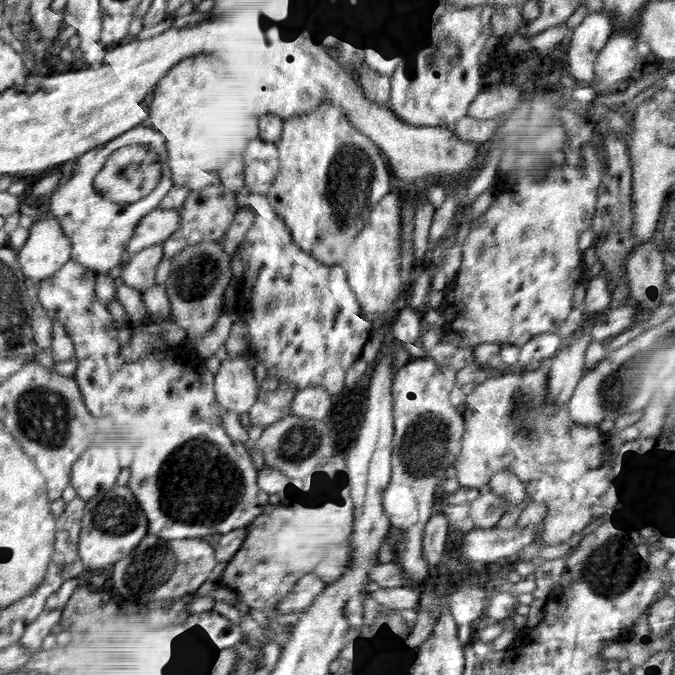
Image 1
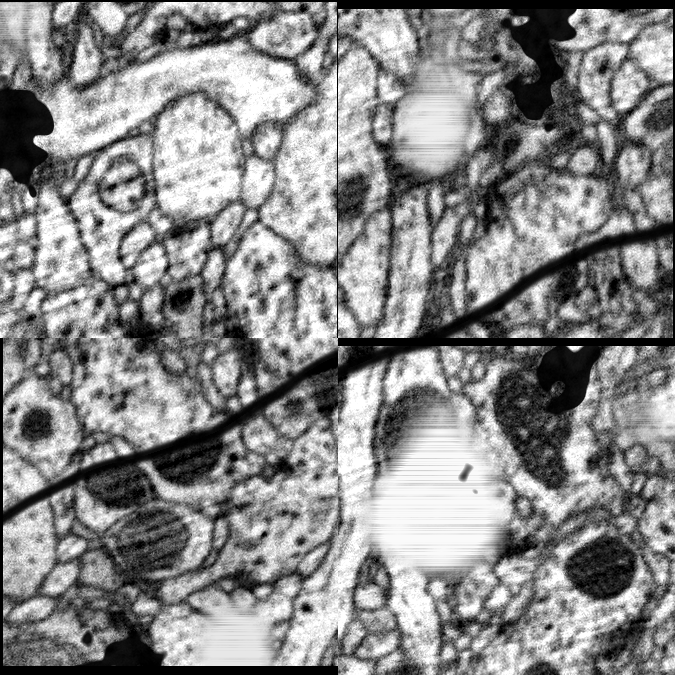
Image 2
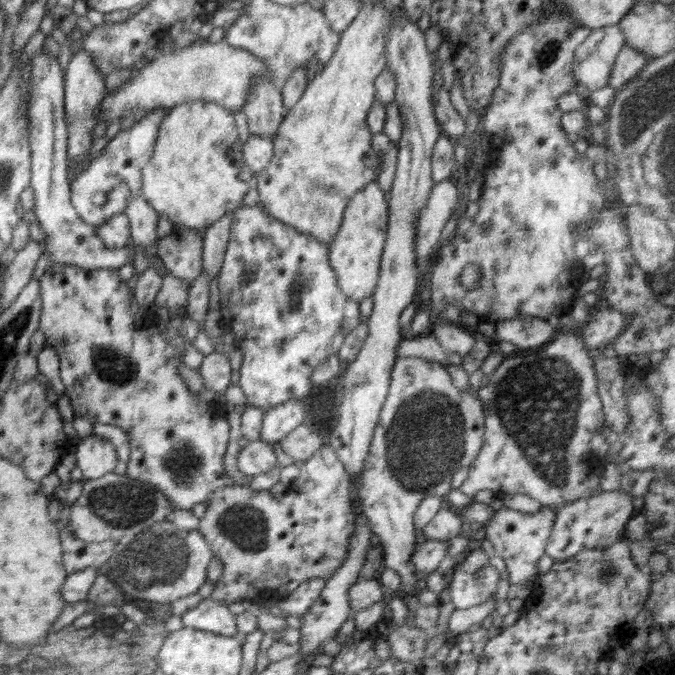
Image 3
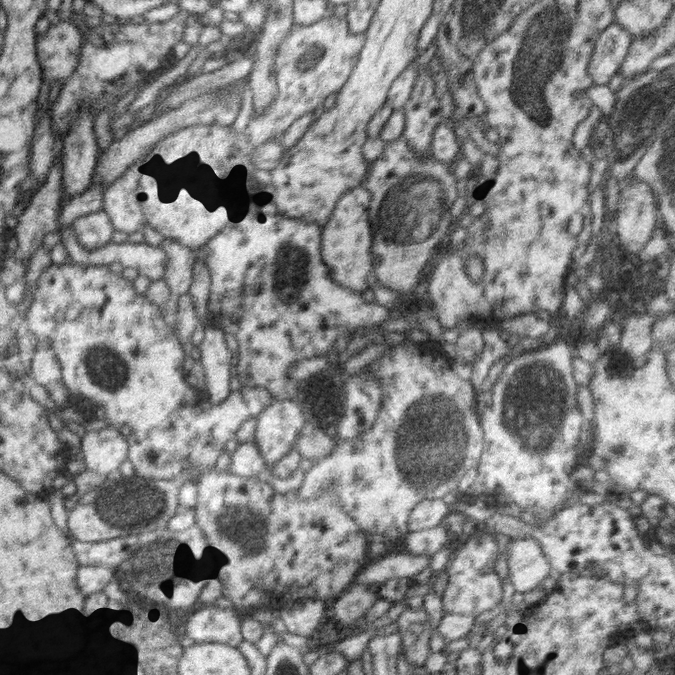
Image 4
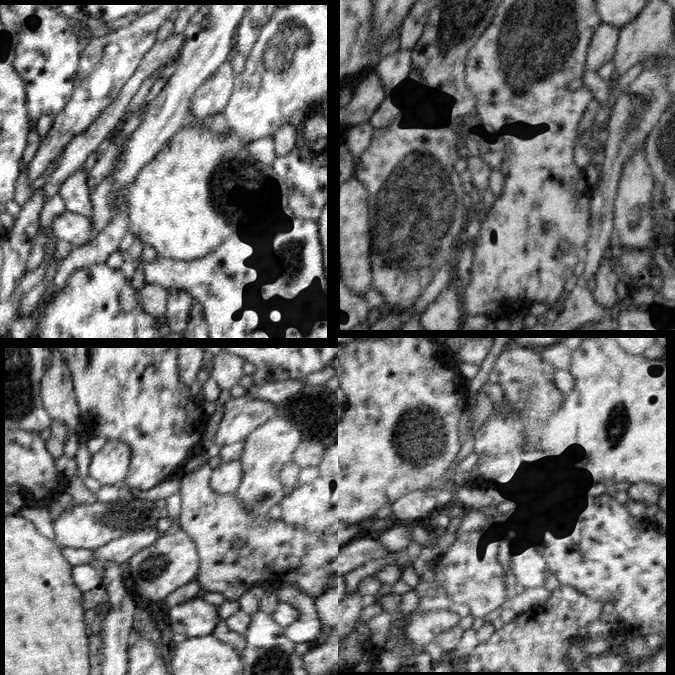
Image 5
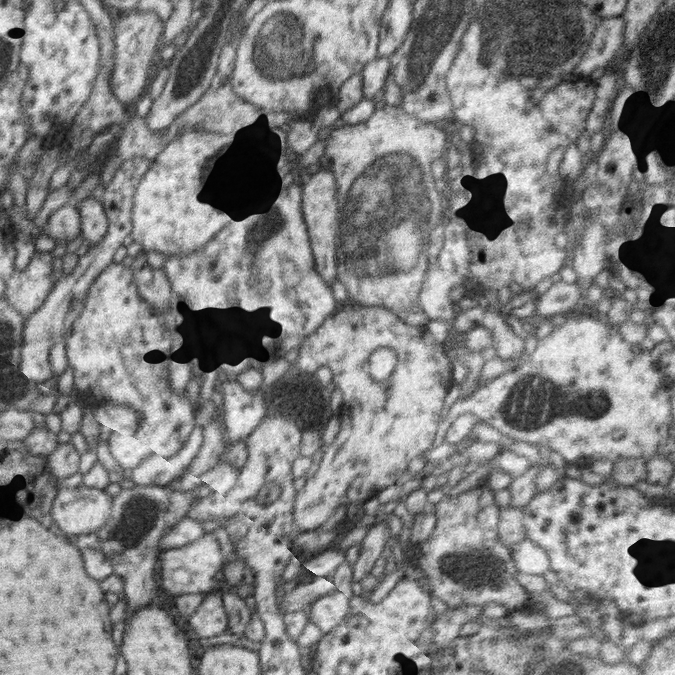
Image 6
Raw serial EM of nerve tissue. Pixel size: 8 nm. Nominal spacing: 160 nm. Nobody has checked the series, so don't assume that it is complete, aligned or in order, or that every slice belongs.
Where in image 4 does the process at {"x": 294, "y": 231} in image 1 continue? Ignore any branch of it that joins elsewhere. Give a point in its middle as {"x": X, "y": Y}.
{"x": 321, "y": 168}

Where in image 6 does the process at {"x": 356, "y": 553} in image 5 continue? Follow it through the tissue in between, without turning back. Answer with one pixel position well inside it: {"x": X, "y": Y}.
{"x": 324, "y": 565}

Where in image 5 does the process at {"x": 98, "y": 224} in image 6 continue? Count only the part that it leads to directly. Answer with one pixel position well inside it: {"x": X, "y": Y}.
{"x": 76, "y": 194}

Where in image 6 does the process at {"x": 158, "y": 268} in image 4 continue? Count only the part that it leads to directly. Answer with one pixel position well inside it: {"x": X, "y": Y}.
{"x": 260, "y": 277}

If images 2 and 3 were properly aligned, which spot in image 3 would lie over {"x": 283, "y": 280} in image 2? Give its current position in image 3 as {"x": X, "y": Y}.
{"x": 280, "y": 270}

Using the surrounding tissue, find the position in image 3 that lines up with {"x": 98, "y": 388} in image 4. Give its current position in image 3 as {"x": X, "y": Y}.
{"x": 101, "y": 388}

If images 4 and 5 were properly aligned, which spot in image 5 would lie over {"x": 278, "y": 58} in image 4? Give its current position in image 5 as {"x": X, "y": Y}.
{"x": 258, "y": 38}

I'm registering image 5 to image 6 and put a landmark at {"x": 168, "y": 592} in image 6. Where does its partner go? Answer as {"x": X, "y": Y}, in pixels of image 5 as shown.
{"x": 150, "y": 591}

